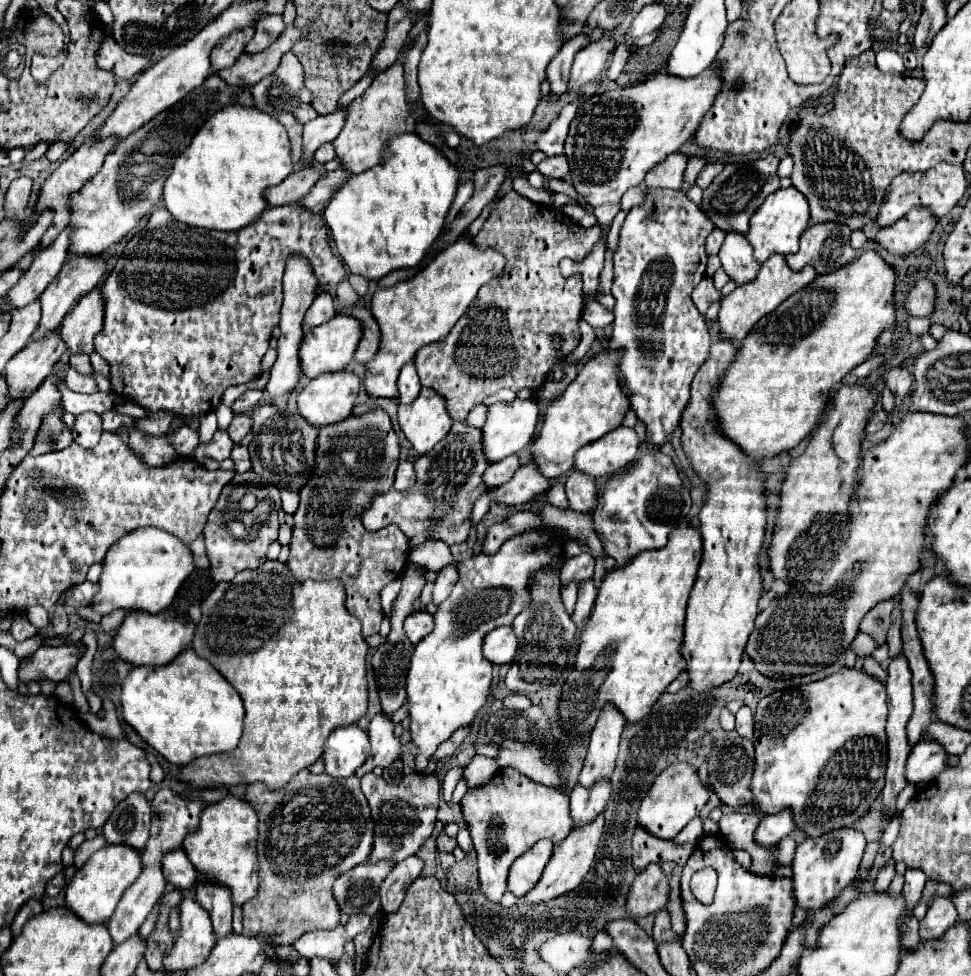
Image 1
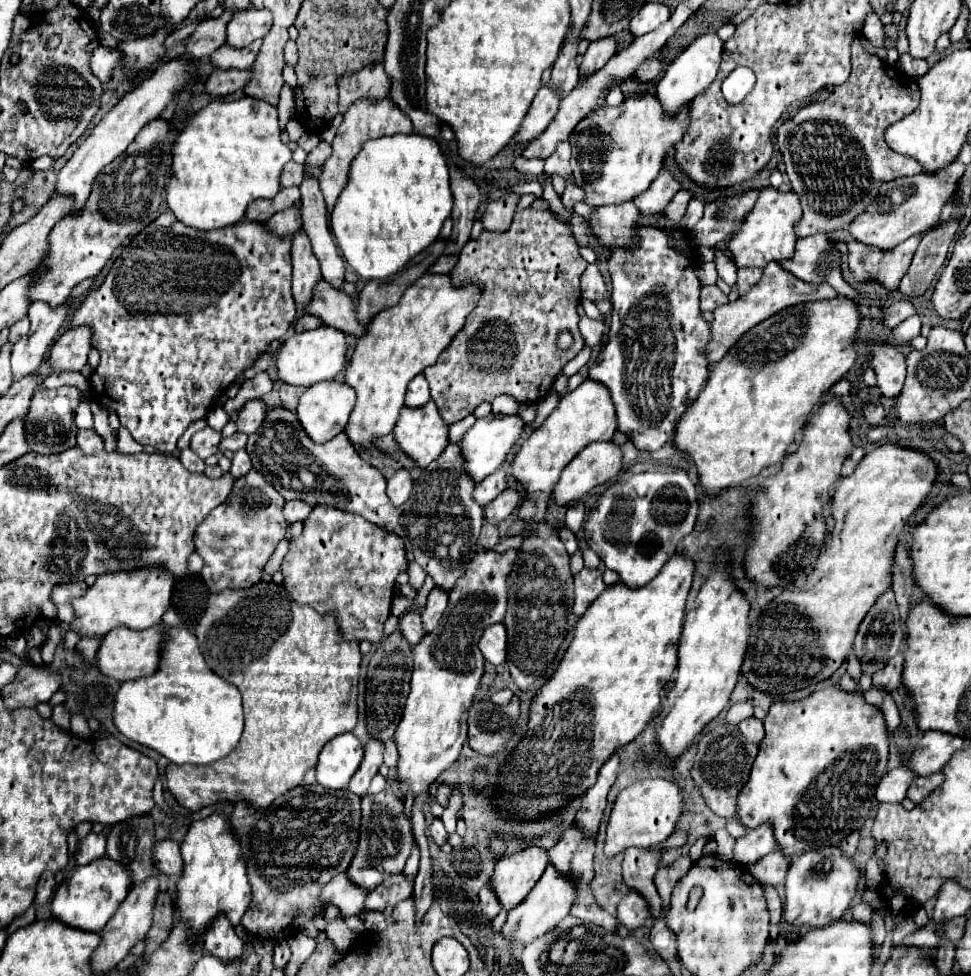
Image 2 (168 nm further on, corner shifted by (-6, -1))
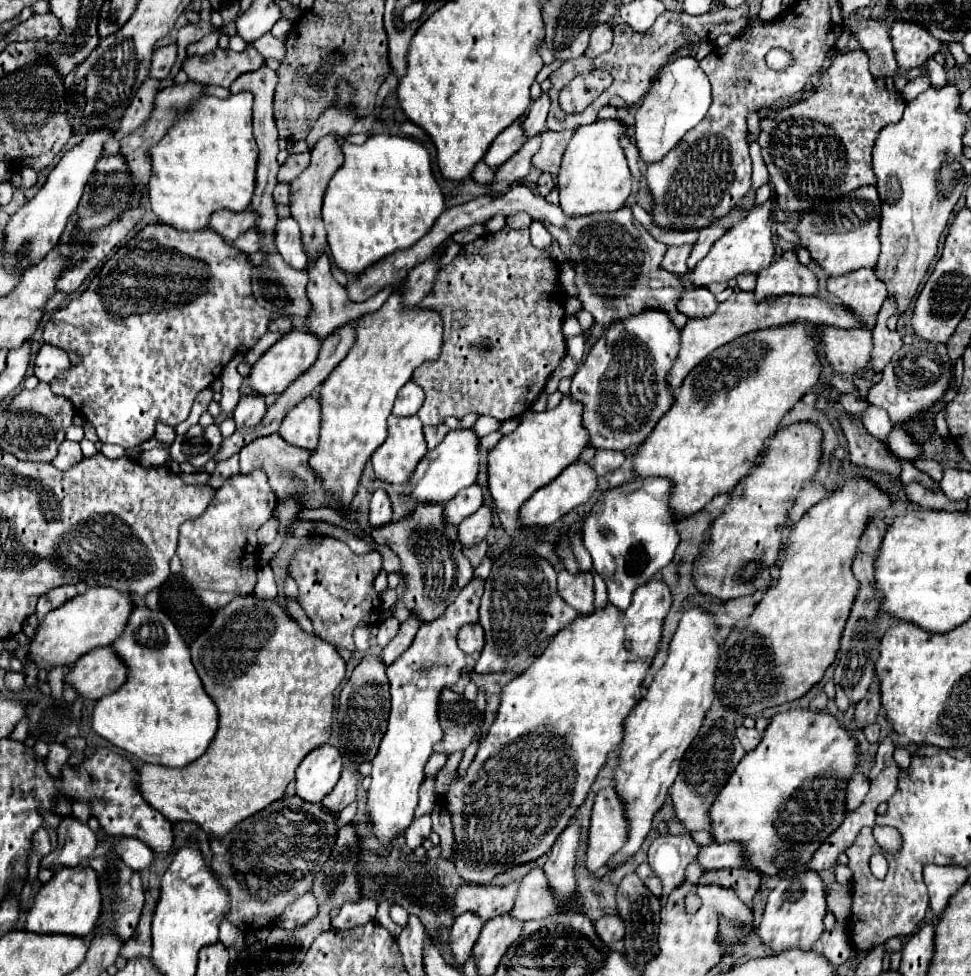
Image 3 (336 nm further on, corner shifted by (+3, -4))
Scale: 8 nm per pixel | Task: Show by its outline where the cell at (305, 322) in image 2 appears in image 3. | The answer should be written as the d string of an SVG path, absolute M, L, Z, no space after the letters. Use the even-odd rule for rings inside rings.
M279 316L279 318L275 318L271 324L269 324L269 330L271 332L291 332L291 328L293 328L293 324L291 324L291 318L287 318L287 316Z

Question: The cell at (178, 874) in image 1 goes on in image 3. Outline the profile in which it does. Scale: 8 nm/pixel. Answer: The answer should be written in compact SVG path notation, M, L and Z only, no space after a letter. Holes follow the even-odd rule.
M119 838L111 850L133 870L149 868L153 862L151 848L137 838Z

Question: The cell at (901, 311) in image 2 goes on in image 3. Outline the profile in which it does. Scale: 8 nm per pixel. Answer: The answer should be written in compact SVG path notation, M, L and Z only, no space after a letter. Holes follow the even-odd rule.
M735 292L731 294L725 302L721 302L717 306L717 310L709 316L709 318L693 318L689 320L683 330L681 330L681 346L677 352L677 358L671 366L671 370L667 372L667 384L669 388L677 388L683 378L691 372L693 366L697 366L703 358L707 358L713 350L717 350L719 346L755 332L755 330L763 330L763 328L777 328L777 326L787 326L787 324L795 324L795 322L805 322L805 324L833 324L839 328L861 328L861 322L845 308L841 308L841 304L829 304L823 302L815 296L783 296L781 300L769 300L769 304L753 304L753 292Z

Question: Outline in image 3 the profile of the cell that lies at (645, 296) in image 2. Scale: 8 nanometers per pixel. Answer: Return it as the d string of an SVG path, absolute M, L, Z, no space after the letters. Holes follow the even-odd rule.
M641 312L629 320L613 324L597 344L589 350L581 368L573 376L571 400L583 404L583 426L589 434L589 446L597 450L625 450L637 448L653 430L657 420L671 408L671 388L665 384L665 376L673 366L673 358L679 348L679 328L669 324L663 312Z

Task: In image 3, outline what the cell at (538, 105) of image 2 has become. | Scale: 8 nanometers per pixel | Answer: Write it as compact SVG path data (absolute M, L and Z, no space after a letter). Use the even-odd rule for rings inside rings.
M521 122L511 124L509 128L505 128L505 132L501 132L501 136L497 136L497 140L493 140L493 144L483 156L483 162L489 168L497 170L503 162L507 162L521 148L521 144L525 144L525 140L527 136L523 136L521 132Z

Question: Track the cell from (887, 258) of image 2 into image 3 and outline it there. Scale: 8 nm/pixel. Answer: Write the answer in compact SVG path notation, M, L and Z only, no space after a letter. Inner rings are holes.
M861 268L839 278L827 280L827 290L851 310L867 330L875 328L877 314L887 298L887 288L877 280L875 268Z

